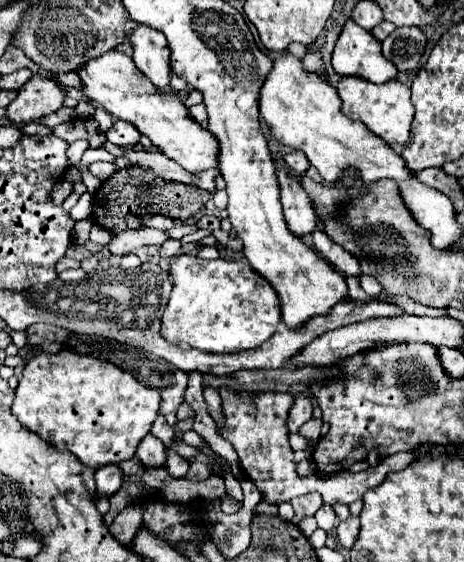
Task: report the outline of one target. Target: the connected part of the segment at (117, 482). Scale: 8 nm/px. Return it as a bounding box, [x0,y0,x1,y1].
[93,464,121,504]

